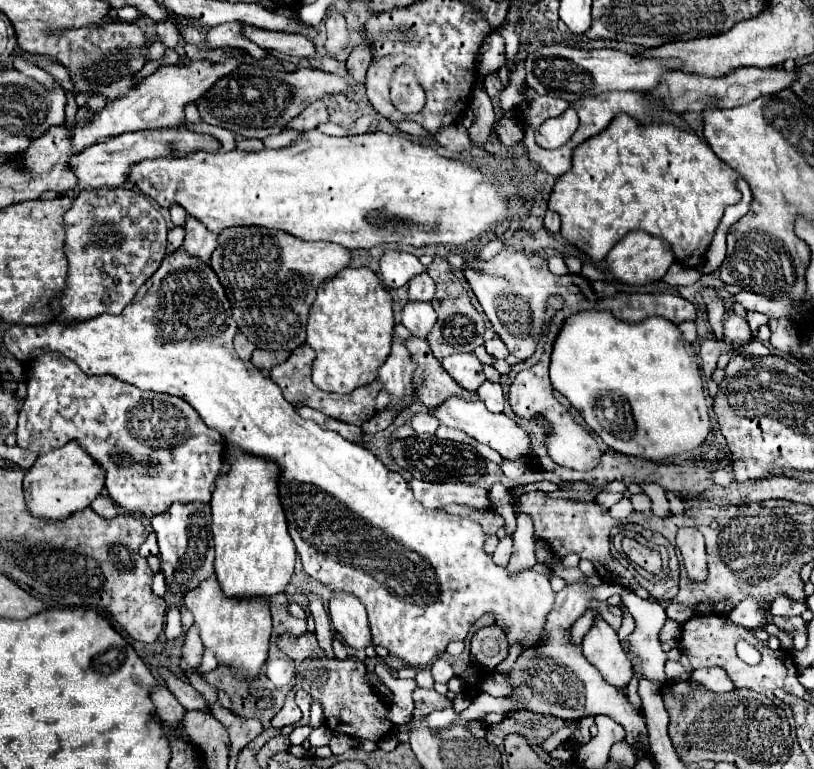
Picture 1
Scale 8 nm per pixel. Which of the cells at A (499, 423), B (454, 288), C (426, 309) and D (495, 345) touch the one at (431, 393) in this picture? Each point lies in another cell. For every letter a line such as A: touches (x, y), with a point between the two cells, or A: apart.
A: touches (447, 398)
B: touches (431, 350)
C: touches (419, 336)
D: apart

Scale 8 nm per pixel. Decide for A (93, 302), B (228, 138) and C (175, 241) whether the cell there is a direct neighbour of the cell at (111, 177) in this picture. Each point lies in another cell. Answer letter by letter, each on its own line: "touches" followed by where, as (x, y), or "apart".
A: touches (100, 187)
B: touches (205, 133)
C: apart

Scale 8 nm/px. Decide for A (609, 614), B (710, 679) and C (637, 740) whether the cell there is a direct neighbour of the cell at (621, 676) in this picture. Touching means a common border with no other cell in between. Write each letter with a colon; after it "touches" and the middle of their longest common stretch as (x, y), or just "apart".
A: touches (608, 623)
B: apart
C: touches (599, 671)

